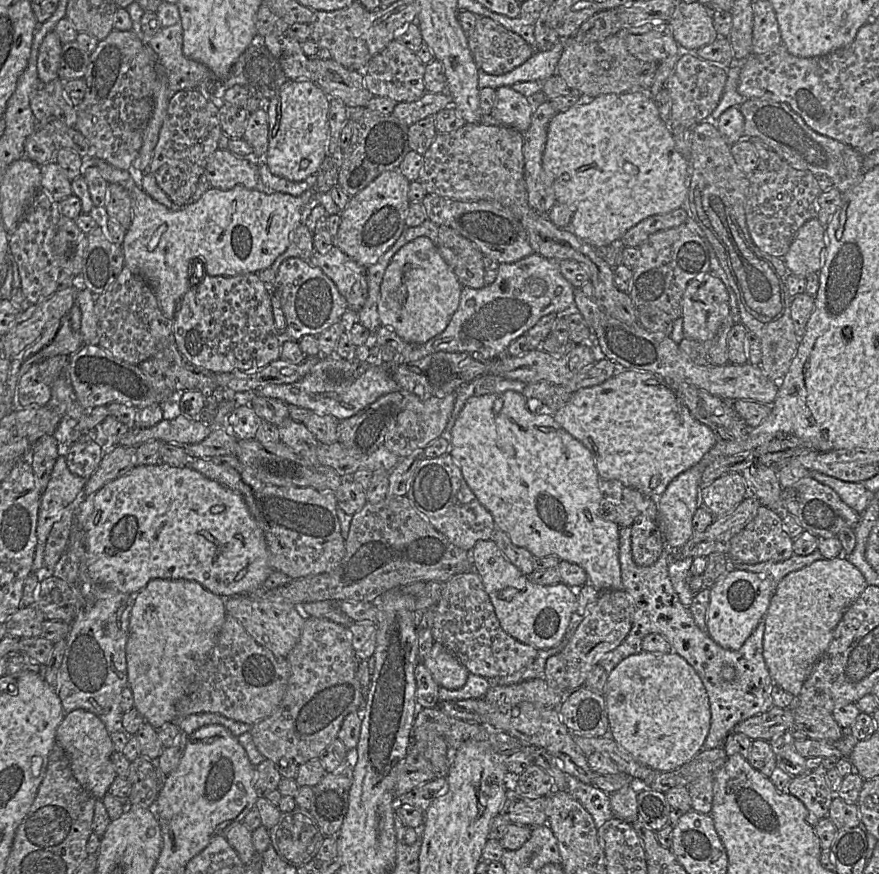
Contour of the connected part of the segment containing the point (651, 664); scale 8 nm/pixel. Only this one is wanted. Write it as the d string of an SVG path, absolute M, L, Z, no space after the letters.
M642 650L626 657L608 674L603 696L609 720L609 734L634 760L654 771L673 771L704 748L711 725L709 697L693 667L675 652L662 654Z

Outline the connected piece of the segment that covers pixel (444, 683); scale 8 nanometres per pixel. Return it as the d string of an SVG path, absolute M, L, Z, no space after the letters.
M435 641L422 663L429 670L435 682L446 689L456 690L463 687L469 675L468 670L457 657Z

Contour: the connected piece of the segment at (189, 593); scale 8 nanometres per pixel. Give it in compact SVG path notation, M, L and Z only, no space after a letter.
M153 579L133 597L126 643L127 685L133 695L133 707L156 730L177 716L178 702L208 659L225 622L225 602L226 598L187 579Z

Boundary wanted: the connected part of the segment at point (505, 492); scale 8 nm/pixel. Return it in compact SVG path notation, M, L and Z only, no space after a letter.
M512 390L503 393L473 396L466 401L451 430L451 449L449 454L460 467L463 478L478 501L491 513L495 527L504 531L514 545L526 548L536 559L545 556L556 556L562 561L581 566L588 575L588 583L599 591L623 589L619 562L620 527L614 522L605 520L601 515L602 494L599 490L600 476L597 472L593 455L579 440L556 422L548 408L539 407L539 412L531 412L527 408L527 401L522 393Z

